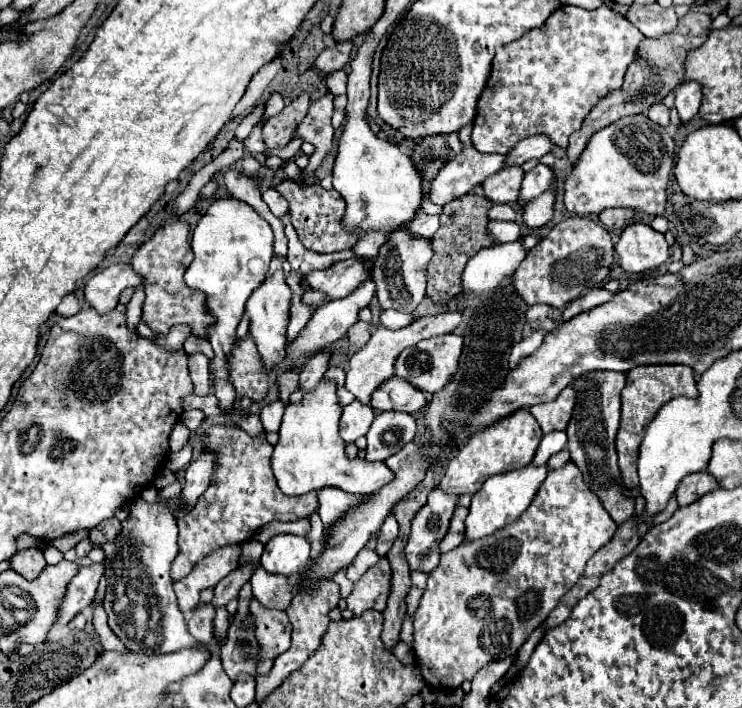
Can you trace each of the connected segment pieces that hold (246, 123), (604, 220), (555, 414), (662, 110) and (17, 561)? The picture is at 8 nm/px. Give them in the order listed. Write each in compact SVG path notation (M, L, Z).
M258 105L258 107L254 109L254 113L248 115L248 117L238 125L238 129L236 129L236 139L238 139L238 141L244 141L244 139L250 135L250 131L252 131L252 127L256 125L256 121L260 119L262 111L264 111L264 105Z
M608 209L598 215L600 223L606 229L614 229L614 231L624 229L628 223L632 223L632 217L634 217L634 211L628 211L628 209Z
M566 387L554 401L530 407L530 413L540 423L542 433L550 433L556 429L564 431L572 417L574 403L576 403L576 391L572 387Z
M656 103L656 105L648 111L648 117L650 117L654 123L666 127L666 125L670 123L670 109L668 109L664 103Z
M24 549L10 557L10 569L14 569L24 579L36 579L44 569L44 553L40 549Z

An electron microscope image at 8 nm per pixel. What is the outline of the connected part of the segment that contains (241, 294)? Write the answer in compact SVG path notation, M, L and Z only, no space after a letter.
M216 199L208 211L202 215L198 227L192 233L194 261L186 271L186 285L196 291L206 293L206 305L216 317L216 323L208 329L208 339L216 353L216 383L214 395L220 407L226 411L234 405L234 387L228 383L228 353L236 341L236 327L244 313L246 299L264 281L270 259L272 259L272 229L270 225L244 201L240 199Z

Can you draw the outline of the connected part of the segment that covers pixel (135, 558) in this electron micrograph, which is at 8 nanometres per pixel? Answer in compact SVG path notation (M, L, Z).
M142 497L132 499L130 515L122 531L100 549L106 557L104 609L116 637L134 653L172 653L194 647L198 641L188 633L172 589L170 563L178 553L176 517L168 507L148 507Z

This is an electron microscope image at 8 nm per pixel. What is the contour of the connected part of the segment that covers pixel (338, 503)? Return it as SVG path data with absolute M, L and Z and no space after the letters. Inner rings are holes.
M326 487L318 491L318 499L320 499L320 519L324 523L326 529L330 529L348 509L360 505L364 501L364 495L352 495L352 493L344 493L336 487Z

